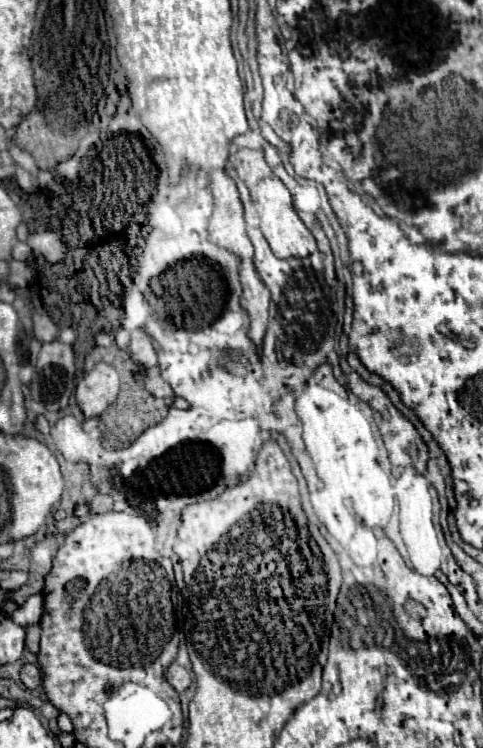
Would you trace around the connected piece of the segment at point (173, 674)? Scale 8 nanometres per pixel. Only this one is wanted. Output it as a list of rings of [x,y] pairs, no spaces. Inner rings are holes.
[[[172,662],[166,670],[166,680],[174,686],[176,692],[184,692],[190,686],[190,674],[176,662]]]

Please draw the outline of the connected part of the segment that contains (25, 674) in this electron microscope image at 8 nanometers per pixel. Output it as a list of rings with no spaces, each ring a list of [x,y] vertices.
[[[24,664],[22,670],[20,670],[20,680],[24,682],[26,688],[30,688],[30,690],[36,688],[36,686],[42,682],[40,670],[38,670],[34,664]]]

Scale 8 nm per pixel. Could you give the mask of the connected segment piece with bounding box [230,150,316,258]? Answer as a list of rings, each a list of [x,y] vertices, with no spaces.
[[[238,150],[234,156],[230,156],[230,164],[236,168],[238,176],[246,182],[252,202],[260,216],[260,230],[264,238],[268,240],[272,252],[278,258],[306,258],[316,250],[316,240],[310,234],[310,230],[304,226],[304,222],[298,218],[288,188],[282,184],[280,178],[274,178],[274,172],[264,160],[264,154],[260,150]]]

